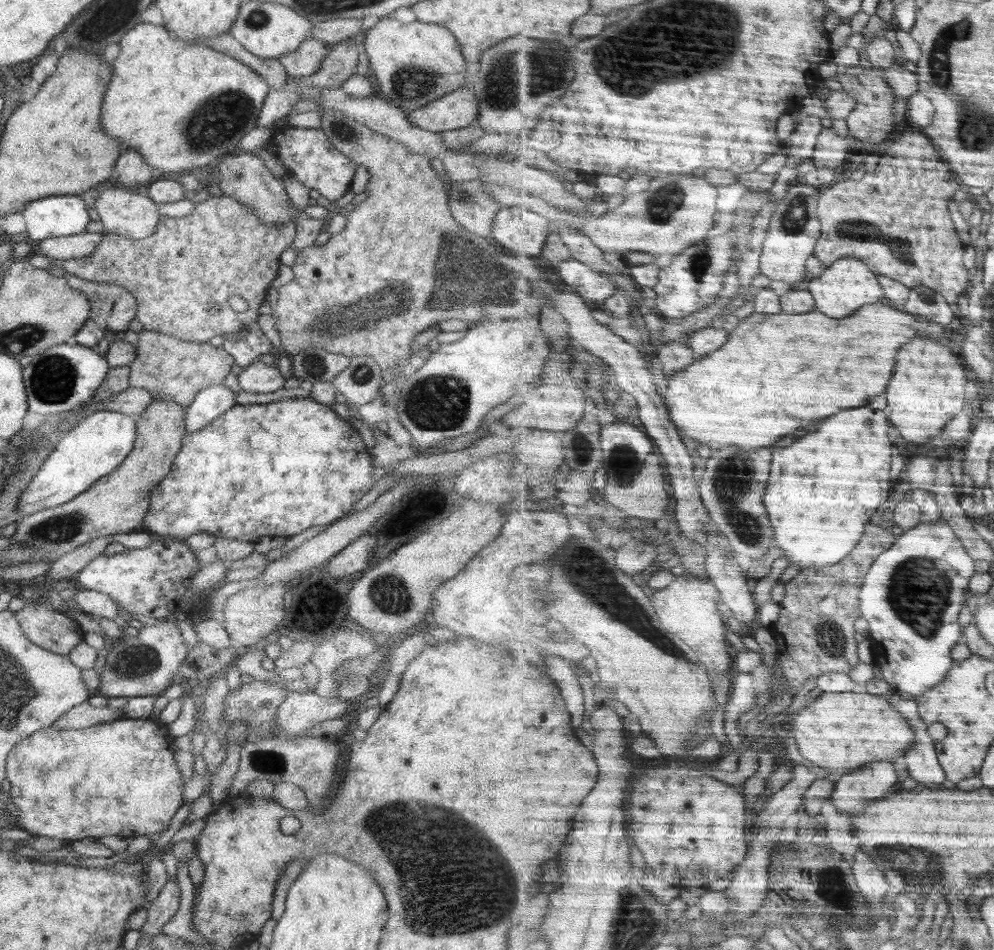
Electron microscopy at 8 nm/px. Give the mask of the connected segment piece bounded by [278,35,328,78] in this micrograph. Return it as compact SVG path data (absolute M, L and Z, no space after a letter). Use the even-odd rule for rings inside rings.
M310 35L294 52L280 56L278 62L290 76L304 78L319 70L327 52L328 47Z

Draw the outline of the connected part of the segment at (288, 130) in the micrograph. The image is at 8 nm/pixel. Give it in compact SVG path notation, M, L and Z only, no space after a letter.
M287 125L275 133L271 143L273 151L287 170L304 186L317 190L324 198L336 203L350 190L357 164L336 150L321 128L298 128Z

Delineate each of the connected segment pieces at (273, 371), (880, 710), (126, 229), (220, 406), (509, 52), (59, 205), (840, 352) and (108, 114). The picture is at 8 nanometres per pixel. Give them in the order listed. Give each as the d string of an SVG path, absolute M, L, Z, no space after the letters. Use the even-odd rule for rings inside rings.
M260 360L243 367L237 375L238 384L244 392L276 392L284 387L286 378L276 364L269 366Z
M861 689L839 694L823 693L815 701L810 701L799 714L792 724L800 753L804 759L835 775L847 775L852 772L852 766L860 768L874 760L896 760L900 752L916 743L916 730L893 708L888 697L872 695Z
M122 186L110 187L101 191L95 201L96 212L104 224L104 234L116 234L128 239L141 240L151 236L160 222L160 212L156 201L148 195L141 195L135 189L124 189Z
M224 384L212 385L200 389L194 400L187 406L187 432L198 432L208 426L218 415L224 414L236 404L236 394Z
M508 38L480 56L478 78L472 84L480 112L476 125L499 133L532 132L542 120L542 112L566 96L578 70L568 56L569 48L552 40ZM530 46L530 48L528 48Z
M79 195L48 196L32 200L22 216L32 243L60 236L83 234L91 222L87 206Z
M883 302L867 305L868 308L844 320L834 320L819 309L797 315L754 313L731 329L730 341L720 351L698 357L682 371L666 376L666 389L659 390L670 408L670 416L684 434L700 440L704 446L712 446L714 450L728 446L752 450L774 446L802 426L814 424L814 420L830 418L852 406L868 406L868 394L872 400L888 390L902 344L916 338L918 332L920 336L936 334L936 340L940 340L946 330L946 326L938 322L900 312L896 308L901 307Z
M142 22L120 37L120 56L102 102L102 128L108 136L120 140L125 149L136 150L152 169L182 175L203 169L216 158L242 153L238 142L256 127L270 88L239 60L202 43L172 38L172 32L166 30L163 25Z

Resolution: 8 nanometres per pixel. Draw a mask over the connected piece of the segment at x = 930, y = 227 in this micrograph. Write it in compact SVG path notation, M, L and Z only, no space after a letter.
M909 128L884 146L884 152L888 156L882 158L876 172L868 172L862 180L850 180L848 174L848 178L834 184L832 188L820 190L819 218L823 222L823 236L817 245L815 256L828 268L848 257L867 261L879 275L904 282L910 289L928 286L944 294L950 304L958 304L960 296L970 290L970 270L964 262L966 246L962 244L962 236L952 220L948 202L958 190L966 187L963 182L958 182L957 174L952 174L952 164L944 160L944 152L940 152L940 148L936 148L924 132Z

